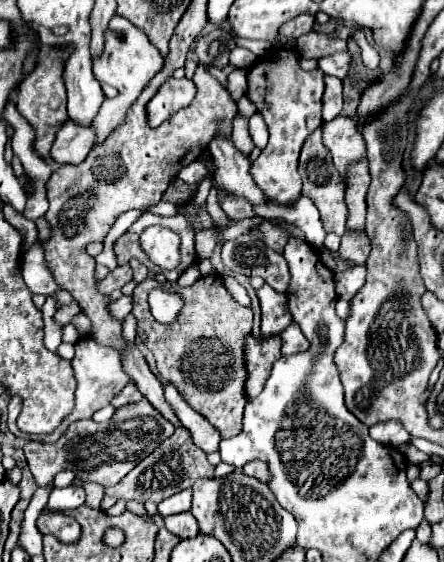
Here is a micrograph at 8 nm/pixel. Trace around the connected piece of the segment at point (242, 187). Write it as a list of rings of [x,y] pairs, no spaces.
[[[224,135],[214,137],[206,149],[214,157],[216,167],[218,167],[214,173],[214,187],[230,191],[234,197],[242,195],[252,205],[266,203],[262,191],[258,189],[258,185],[254,183],[250,175],[252,163],[248,155],[240,153],[228,137]]]

